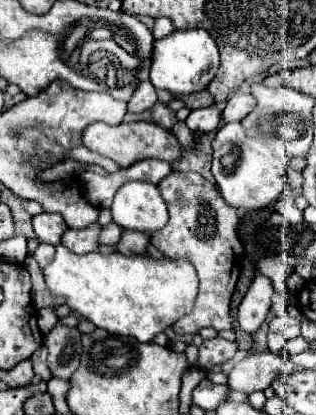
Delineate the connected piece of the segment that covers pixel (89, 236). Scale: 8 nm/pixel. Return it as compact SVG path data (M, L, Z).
M97 224L97 226L91 226L89 230L65 230L65 234L61 236L61 244L77 254L93 252L99 246L99 242L97 242L99 228L101 226Z

